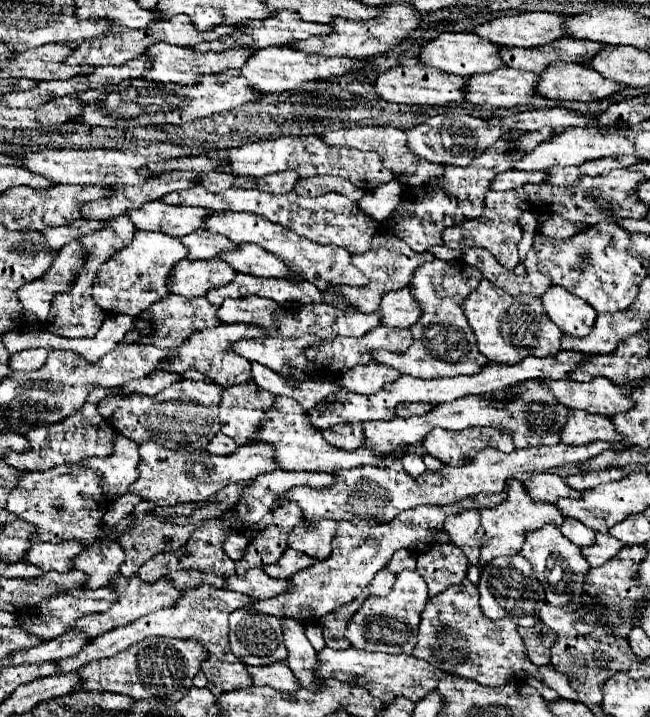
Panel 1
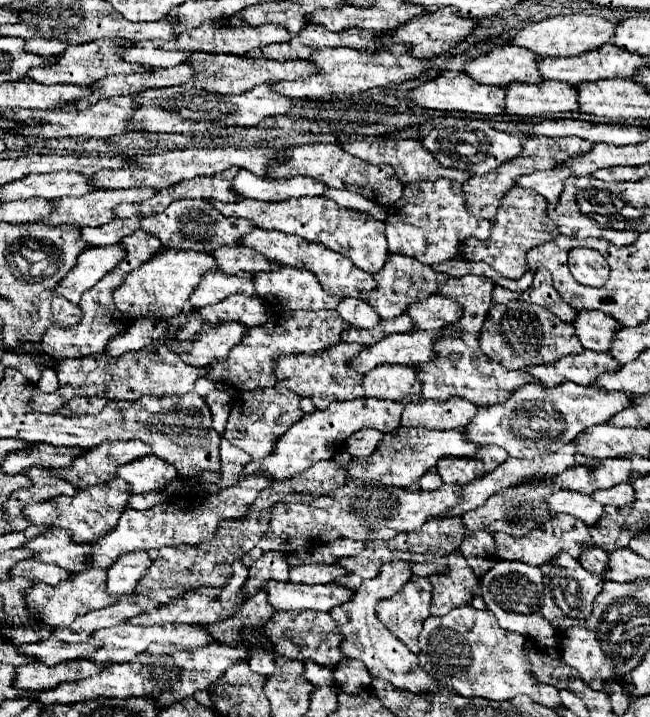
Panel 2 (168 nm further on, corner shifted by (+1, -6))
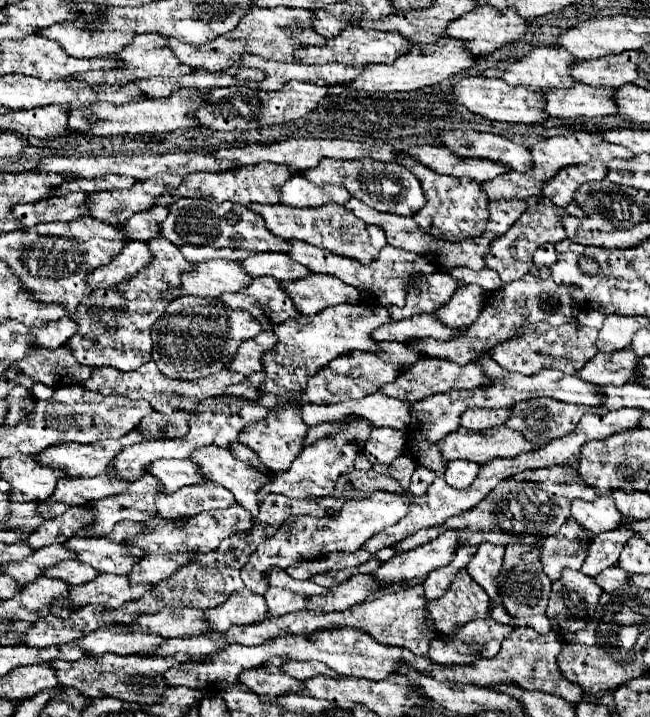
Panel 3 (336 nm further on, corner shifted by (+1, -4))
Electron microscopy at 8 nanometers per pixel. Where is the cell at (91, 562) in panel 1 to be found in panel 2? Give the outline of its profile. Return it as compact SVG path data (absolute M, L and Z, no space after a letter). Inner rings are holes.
M136 551L136 553L124 553L112 567L108 567L108 577L106 577L106 591L110 595L124 595L132 593L136 583L142 579L144 571L150 567L152 557L146 551Z

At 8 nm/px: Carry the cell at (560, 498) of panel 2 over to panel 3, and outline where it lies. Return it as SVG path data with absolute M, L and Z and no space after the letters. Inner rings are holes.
M610 495L596 497L594 501L586 503L582 499L572 501L572 519L590 529L592 533L614 531L622 525L622 513L616 509L616 503Z

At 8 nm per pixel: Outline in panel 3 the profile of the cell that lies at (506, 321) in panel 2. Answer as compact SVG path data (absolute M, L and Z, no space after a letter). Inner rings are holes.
M538 323L528 327L528 331L522 337L504 341L492 349L490 357L508 371L516 371L522 375L536 375L542 369L558 369L562 373L574 375L580 371L596 353L596 337L598 331L590 327L582 327L580 323L566 323L564 327L552 327L546 323Z

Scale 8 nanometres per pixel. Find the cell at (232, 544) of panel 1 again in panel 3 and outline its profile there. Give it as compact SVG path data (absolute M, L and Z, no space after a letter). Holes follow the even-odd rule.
M250 589L234 593L224 605L208 609L206 615L210 617L212 631L228 631L232 625L254 625L270 617L264 597Z

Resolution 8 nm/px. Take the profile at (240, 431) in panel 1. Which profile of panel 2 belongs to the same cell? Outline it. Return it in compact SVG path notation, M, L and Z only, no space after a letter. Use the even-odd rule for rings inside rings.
M280 385L266 391L259 388L254 391L242 391L233 402L222 437L246 451L252 459L262 459L264 455L272 453L276 439L302 417L298 395Z

